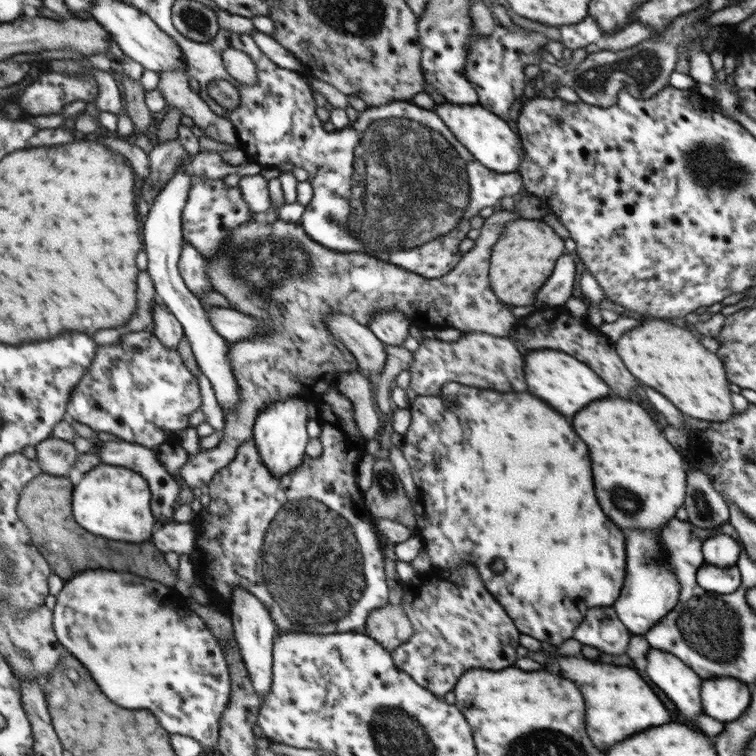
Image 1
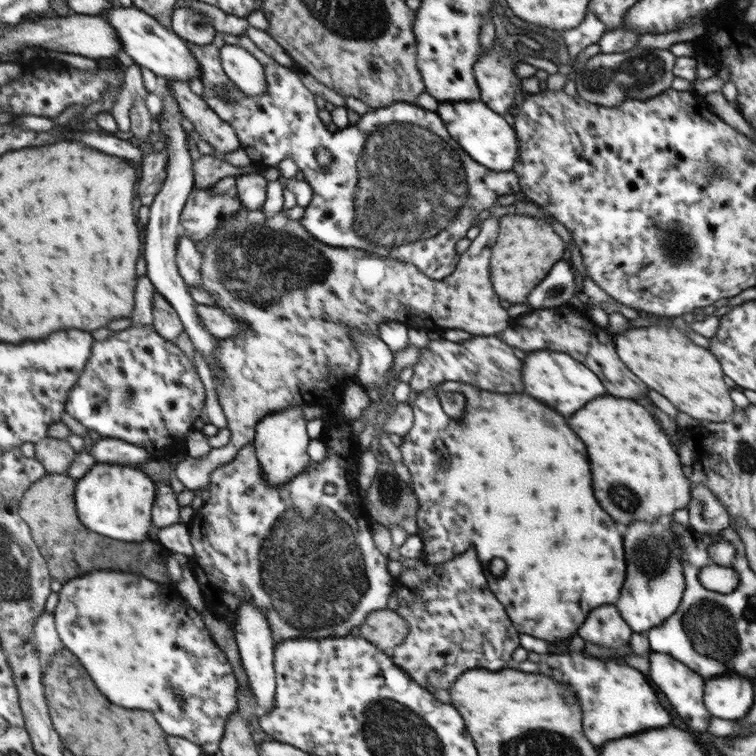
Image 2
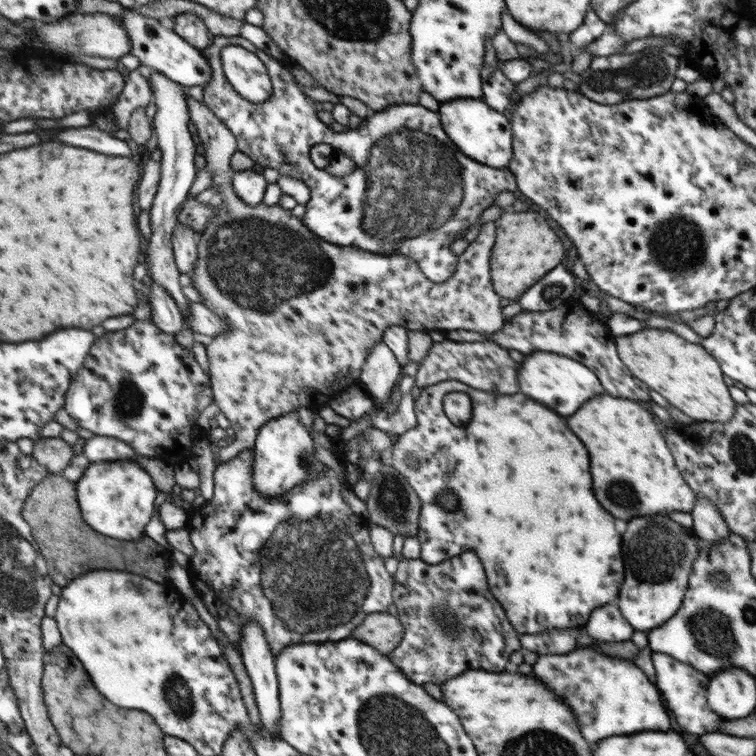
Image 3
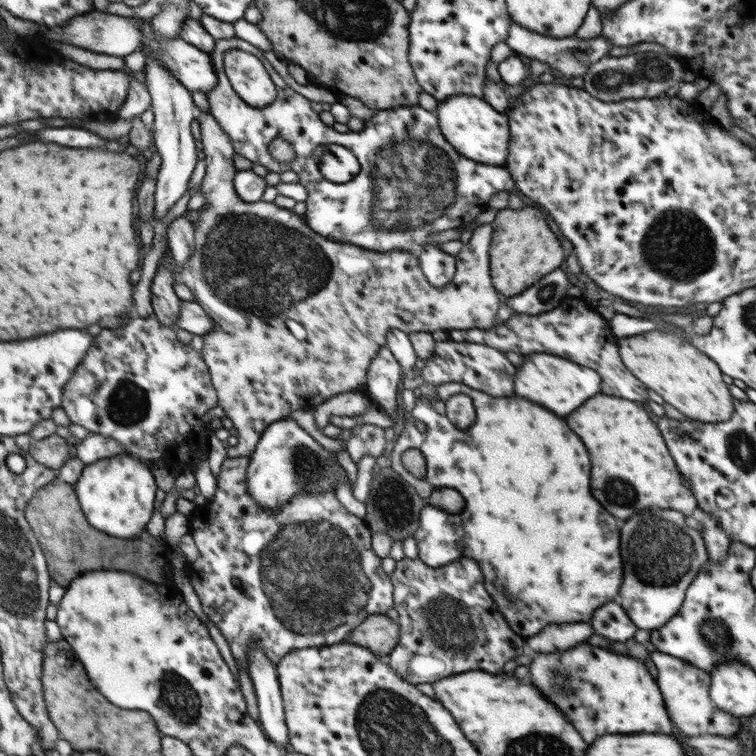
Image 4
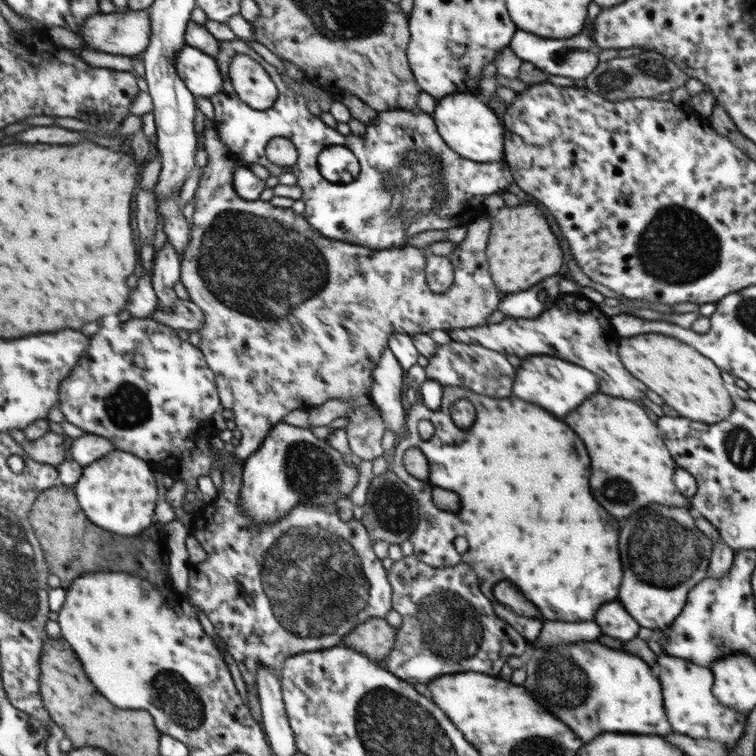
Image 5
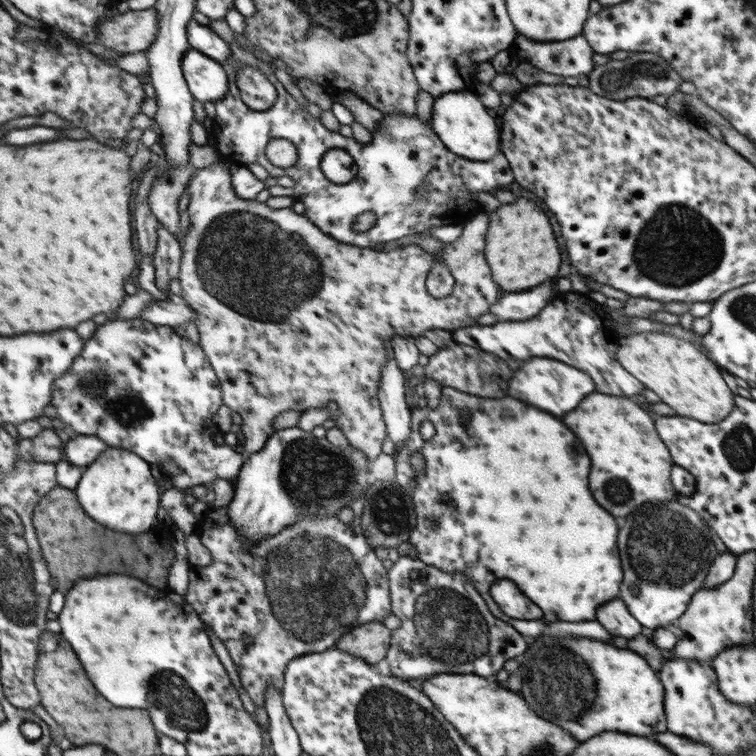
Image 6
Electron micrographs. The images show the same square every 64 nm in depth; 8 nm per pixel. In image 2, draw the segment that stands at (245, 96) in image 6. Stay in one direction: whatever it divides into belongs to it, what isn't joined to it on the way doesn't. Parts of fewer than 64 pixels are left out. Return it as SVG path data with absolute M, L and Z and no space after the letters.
M224 45L220 50L223 71L248 96L259 96L267 89L263 64L246 49Z

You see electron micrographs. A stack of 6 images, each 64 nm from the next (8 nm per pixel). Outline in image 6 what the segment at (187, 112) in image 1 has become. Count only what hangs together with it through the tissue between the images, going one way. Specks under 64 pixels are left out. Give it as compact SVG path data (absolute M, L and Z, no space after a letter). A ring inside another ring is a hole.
M211 141L209 142L209 145L210 148L212 148L212 150L214 150L214 152L216 152L216 154L218 155L217 161L212 164L212 166L206 167L206 169L201 169L200 172L198 172L198 174L196 174L196 176L194 176L194 178L189 181L189 186L187 187L188 194L190 194L187 206L187 210L189 212L190 217L190 224L189 229L185 234L184 246L182 246L181 248L182 255L180 261L180 270L177 279L181 284L181 297L187 302L187 305L192 308L193 312L195 312L195 324L199 330L200 336L199 345L202 347L202 350L207 354L208 360L210 361L212 368L217 374L218 380L220 382L220 390L222 390L223 402L224 404L226 404L226 406L230 407L232 411L234 410L238 412L238 414L240 414L240 416L243 418L244 423L242 423L241 429L245 434L245 438L242 441L243 446L239 449L239 451L242 452L242 454L244 454L244 456L246 457L251 455L252 453L257 453L264 446L266 439L273 433L273 418L276 418L276 416L278 416L279 414L282 414L286 411L298 411L303 413L304 411L307 411L309 407L326 407L329 405L330 401L334 401L339 406L339 409L335 412L335 415L333 416L333 420L336 421L335 426L342 430L350 445L352 445L355 449L361 450L369 458L369 462L372 462L380 453L382 453L382 444L384 444L384 438L386 438L387 436L387 428L383 419L383 412L378 398L378 385L380 385L381 372L383 366L387 363L387 360L389 359L386 357L386 348L384 347L384 340L386 340L387 338L391 339L396 335L418 337L422 336L422 334L424 334L426 330L432 329L440 329L442 332L446 330L453 332L454 330L459 328L472 326L474 324L477 324L476 320L478 320L478 318L482 316L482 314L486 314L486 312L488 312L488 308L490 308L490 306L492 306L492 304L496 302L496 298L498 298L498 288L496 288L496 284L494 284L494 280L492 280L492 274L490 274L490 268L488 268L488 262L486 262L486 255L484 252L484 244L486 244L486 240L484 240L484 238L486 238L486 230L488 230L488 215L485 212L482 212L479 215L470 218L470 220L463 222L463 230L462 234L460 234L460 238L454 240L454 242L450 242L450 244L445 244L445 249L441 250L441 252L437 254L428 254L426 250L423 250L419 246L415 246L413 244L410 244L410 246L404 246L404 248L392 250L390 252L376 252L376 250L373 249L349 246L348 244L340 243L339 241L333 240L332 238L326 236L324 232L322 232L311 220L308 220L307 216L295 214L291 207L280 209L270 208L264 201L246 201L240 198L239 196L236 196L236 193L232 188L231 182L230 167L232 166L232 162L229 162L228 160L225 160L220 156L220 153L218 153L218 145L216 145L216 142ZM437 262L444 262L445 267L451 272L451 275L455 280L453 291L444 298L436 298L434 296L430 296L425 285L429 270Z

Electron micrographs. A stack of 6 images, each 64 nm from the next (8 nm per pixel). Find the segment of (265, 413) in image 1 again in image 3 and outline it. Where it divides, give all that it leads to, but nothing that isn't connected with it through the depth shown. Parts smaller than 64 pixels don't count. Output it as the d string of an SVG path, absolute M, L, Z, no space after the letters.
M295 411L269 420L258 431L254 451L253 484L260 496L280 496L292 490L295 486L303 484L305 480L312 480L319 472L325 472L327 466L315 457L315 442L309 430L300 422Z

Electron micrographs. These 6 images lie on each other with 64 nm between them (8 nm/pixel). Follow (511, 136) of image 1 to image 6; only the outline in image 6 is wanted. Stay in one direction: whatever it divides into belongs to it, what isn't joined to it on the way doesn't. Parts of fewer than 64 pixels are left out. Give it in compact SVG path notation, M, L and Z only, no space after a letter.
M456 91L435 97L432 109L432 128L444 147L458 156L473 160L490 160L500 153L500 132L496 120L483 106L474 91Z

